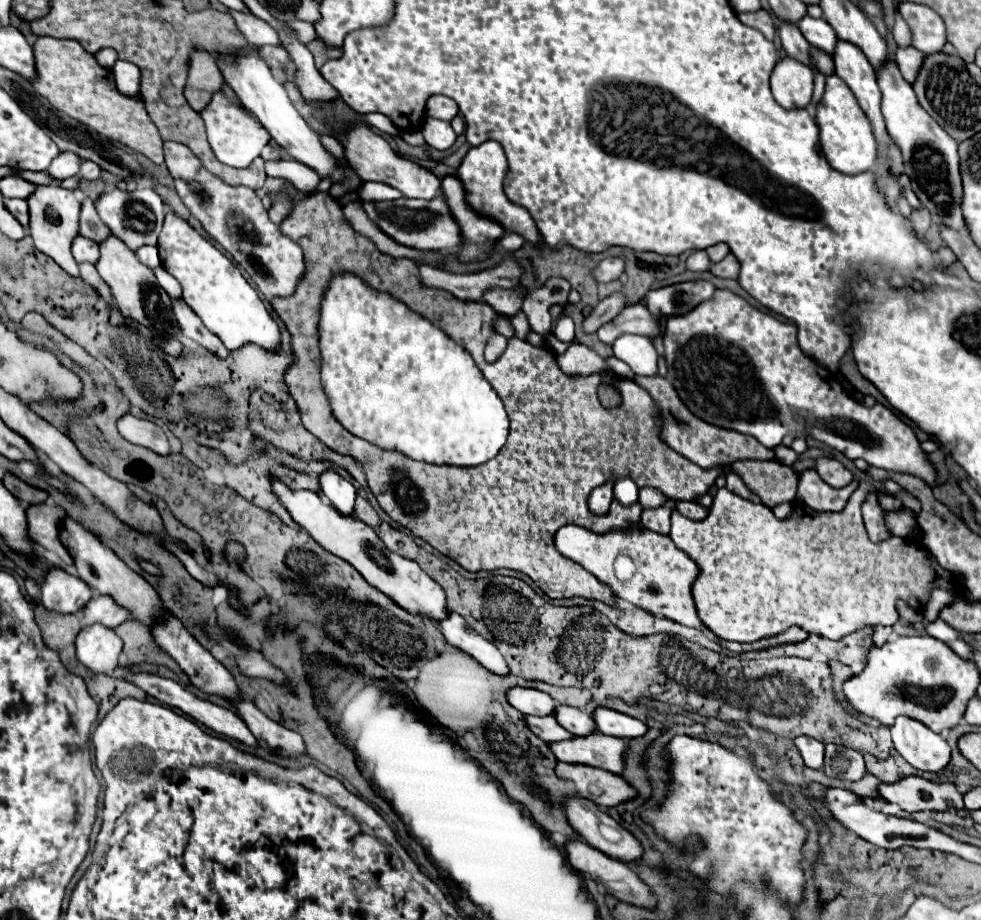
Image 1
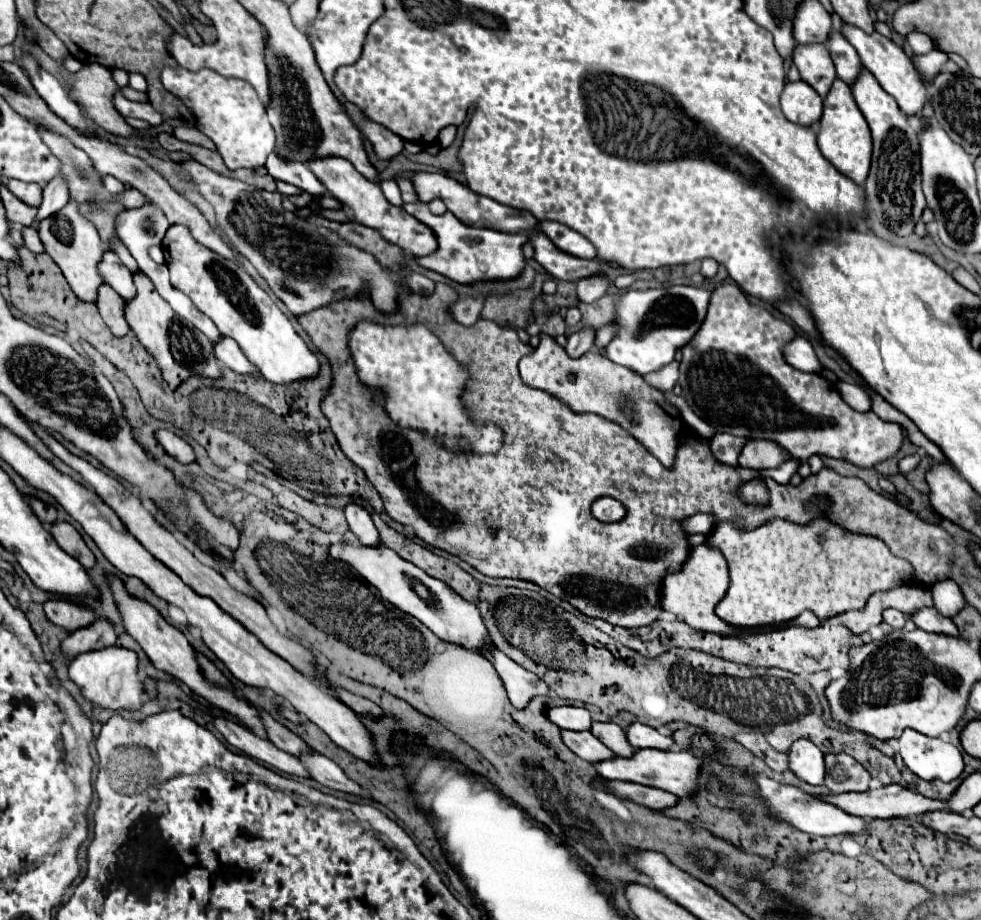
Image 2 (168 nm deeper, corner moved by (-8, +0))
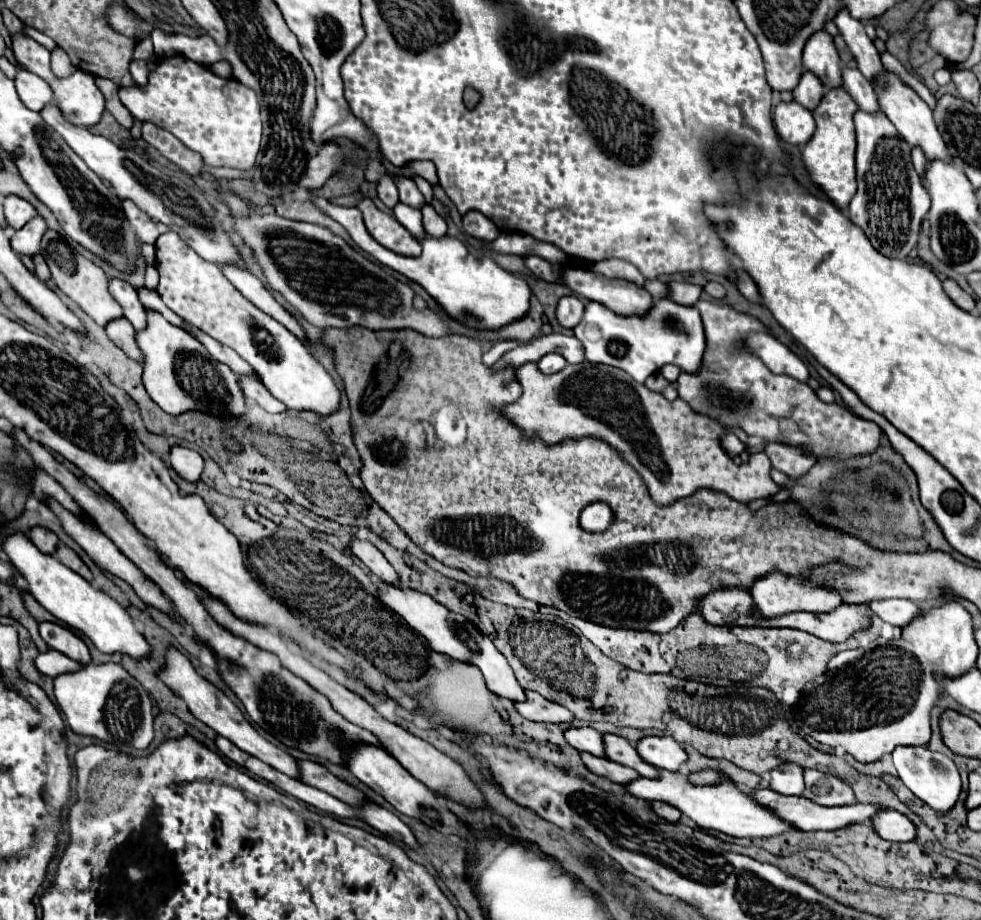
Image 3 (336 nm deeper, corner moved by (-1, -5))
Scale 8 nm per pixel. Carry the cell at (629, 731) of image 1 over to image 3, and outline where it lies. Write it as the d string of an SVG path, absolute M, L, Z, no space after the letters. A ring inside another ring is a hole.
M645 736L637 742L635 750L645 762L665 770L679 770L687 760L683 746L671 736Z

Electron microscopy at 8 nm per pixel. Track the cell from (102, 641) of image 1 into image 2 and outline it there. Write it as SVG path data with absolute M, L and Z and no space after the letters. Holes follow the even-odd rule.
M108 647L78 655L68 665L68 677L78 685L82 697L102 709L110 711L140 711L146 703L146 687L138 677L138 657L134 651L122 647Z

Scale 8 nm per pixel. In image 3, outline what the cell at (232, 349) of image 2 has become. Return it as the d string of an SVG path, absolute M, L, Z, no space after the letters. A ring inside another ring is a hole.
M239 374L239 386L241 386L241 390L243 390L243 394L245 394L247 400L257 402L257 404L259 404L261 408L265 408L267 412L277 414L277 412L285 410L285 406L283 406L281 402L277 402L277 400L267 392L267 388L261 384L261 380L257 380L255 376L251 378L251 374Z

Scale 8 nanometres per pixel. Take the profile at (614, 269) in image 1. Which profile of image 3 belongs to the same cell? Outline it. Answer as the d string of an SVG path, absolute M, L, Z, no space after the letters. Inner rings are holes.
M565 296L565 298L559 300L557 320L559 320L563 326L573 328L577 322L581 322L583 312L585 312L585 304L583 304L581 298L577 298L577 296Z

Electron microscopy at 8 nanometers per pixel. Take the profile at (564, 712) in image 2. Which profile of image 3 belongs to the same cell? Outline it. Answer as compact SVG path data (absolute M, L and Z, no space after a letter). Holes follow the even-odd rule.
M589 726L583 728L567 728L565 730L565 740L577 748L577 750L585 750L589 754L595 756L605 756L603 752L603 742L601 742L601 734Z

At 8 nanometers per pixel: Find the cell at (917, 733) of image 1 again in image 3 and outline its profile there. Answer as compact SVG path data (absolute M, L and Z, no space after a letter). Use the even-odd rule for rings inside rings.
M897 746L893 750L893 762L897 768L897 776L903 780L903 784L931 808L947 812L957 802L961 792L961 778L957 766L949 756L933 752L927 746Z

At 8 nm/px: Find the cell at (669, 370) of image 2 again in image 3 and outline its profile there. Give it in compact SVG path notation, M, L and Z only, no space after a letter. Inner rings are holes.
M651 374L647 380L645 380L645 386L649 388L649 390L653 390L653 392L663 392L667 386L671 386L673 382L669 382L669 380L665 380L663 378L663 374Z

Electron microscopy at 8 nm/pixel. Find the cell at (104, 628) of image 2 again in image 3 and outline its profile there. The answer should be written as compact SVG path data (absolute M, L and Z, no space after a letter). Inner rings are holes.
M51 648L51 650L47 650L47 652L43 652L43 654L39 654L39 656L35 658L35 666L37 666L37 670L39 670L41 674L55 678L55 676L59 676L59 674L79 670L79 668L81 668L81 662L77 662L77 660L61 654L59 650L53 650L53 648Z

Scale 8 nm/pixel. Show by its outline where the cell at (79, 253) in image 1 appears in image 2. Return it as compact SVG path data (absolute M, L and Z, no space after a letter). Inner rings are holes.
M106 251L104 259L98 265L100 275L106 279L106 283L120 295L124 297L124 301L132 301L132 297L136 297L136 287L132 281L132 273L128 267L122 265L122 261L118 259L116 253Z

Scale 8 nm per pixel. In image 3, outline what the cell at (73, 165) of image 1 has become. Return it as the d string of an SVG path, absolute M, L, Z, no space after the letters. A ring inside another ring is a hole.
M41 214L33 216L21 230L17 230L11 238L11 246L17 254L27 254L27 256L33 256L41 250L39 242L41 242L41 236L45 234L47 230L47 224L45 224L45 218Z

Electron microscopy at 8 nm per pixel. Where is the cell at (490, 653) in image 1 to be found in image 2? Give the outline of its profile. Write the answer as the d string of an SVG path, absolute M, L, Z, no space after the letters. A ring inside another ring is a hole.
M494 647L494 649L480 651L480 653L484 657L488 657L488 661L498 671L498 675L504 681L504 687L508 691L508 699L516 709L524 709L536 695L548 695L550 693L548 685L540 677L522 669L518 663L514 663L504 653L500 653L500 649Z

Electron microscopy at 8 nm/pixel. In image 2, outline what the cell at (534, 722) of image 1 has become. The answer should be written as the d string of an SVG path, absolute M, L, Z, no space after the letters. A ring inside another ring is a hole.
M562 731L562 739L578 757L582 757L590 763L600 763L600 761L614 757L614 753L604 743L600 743L590 731L588 733L584 733L584 731L580 731L580 733Z

